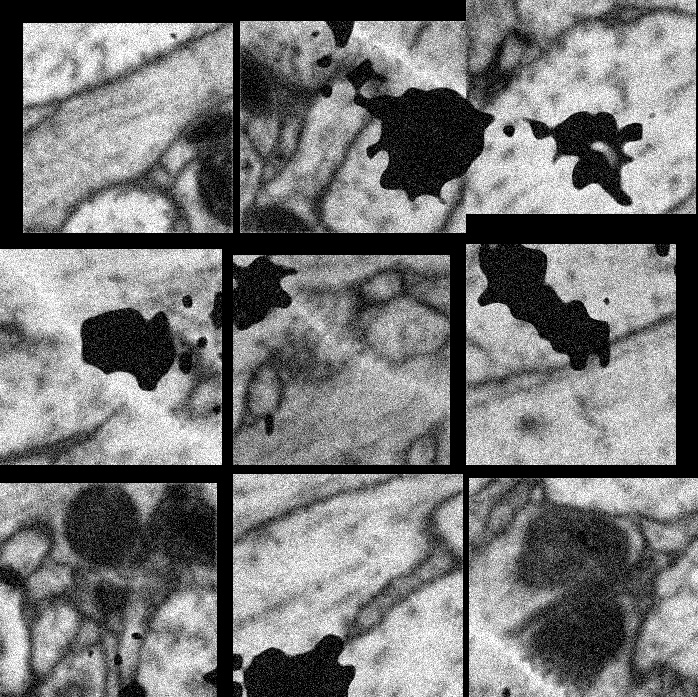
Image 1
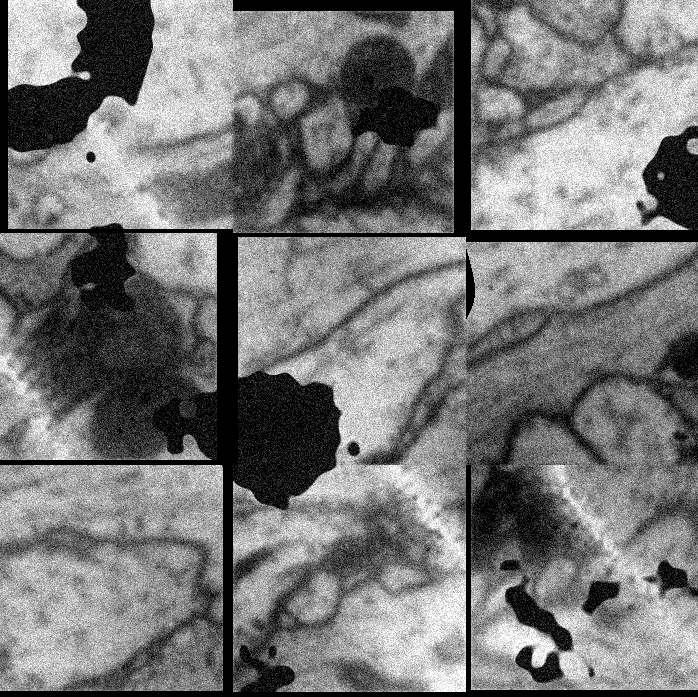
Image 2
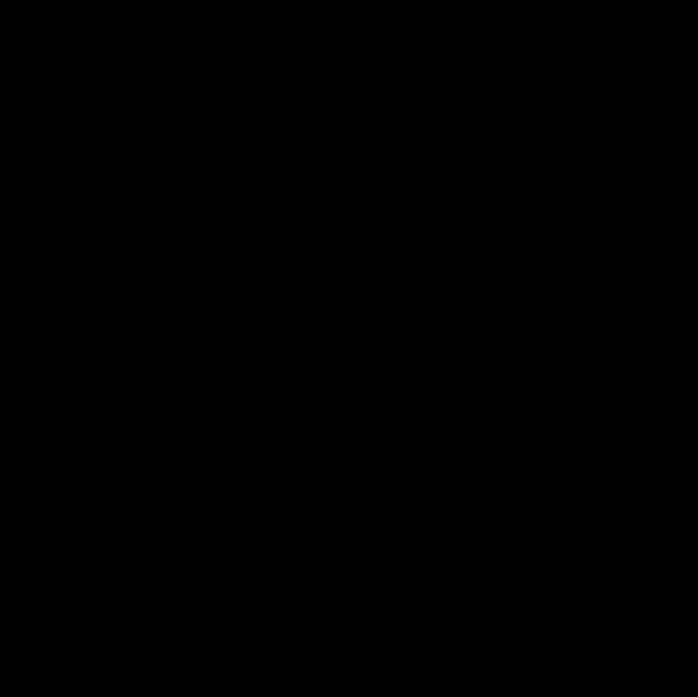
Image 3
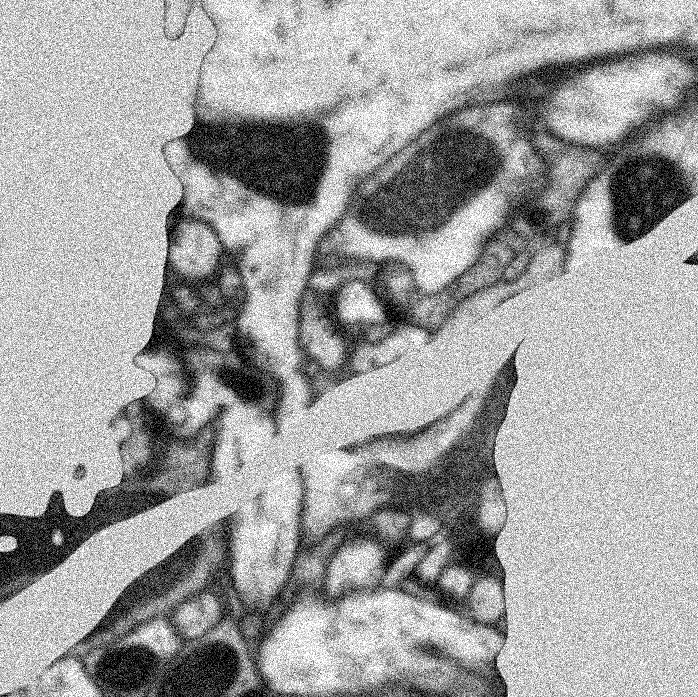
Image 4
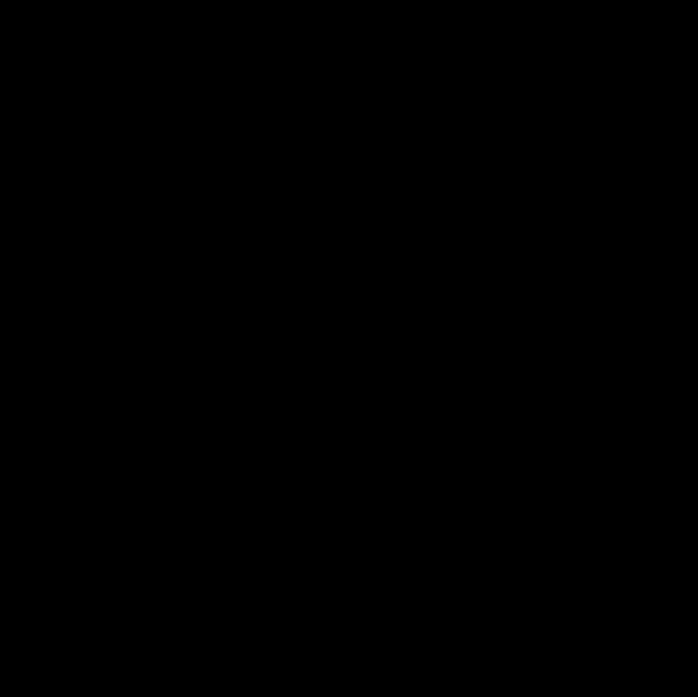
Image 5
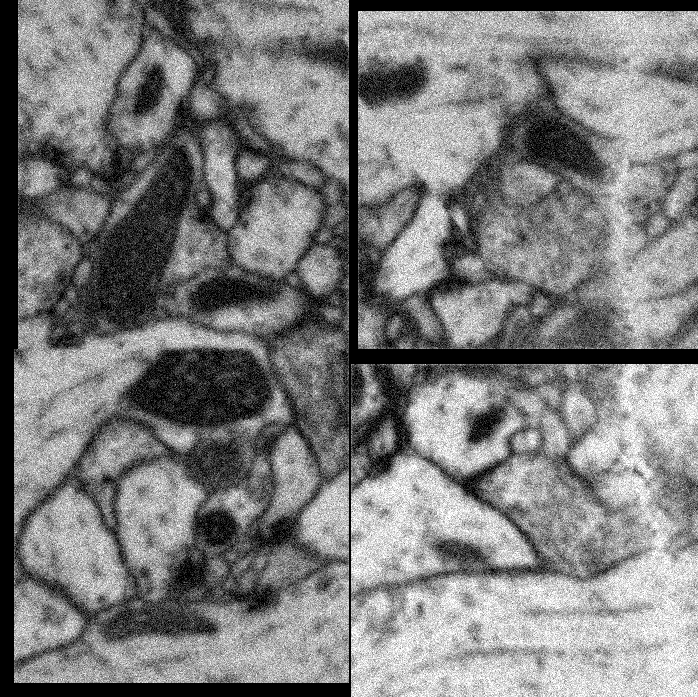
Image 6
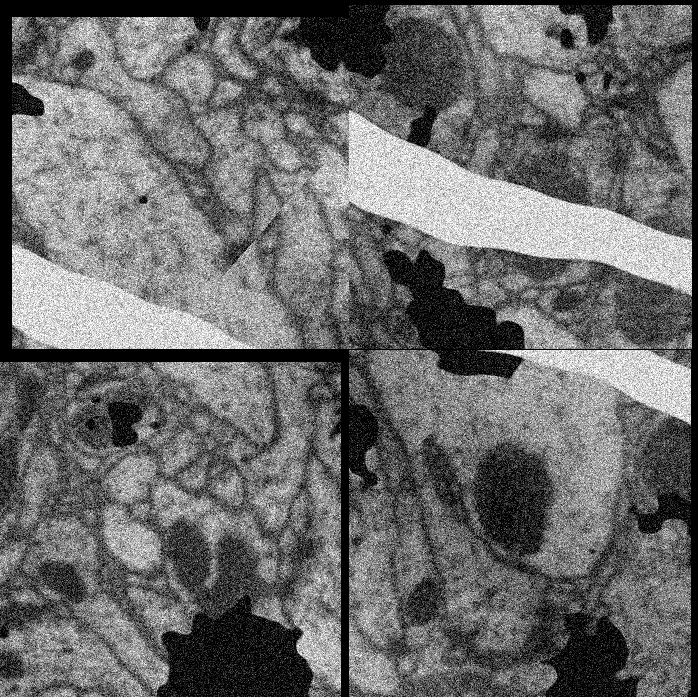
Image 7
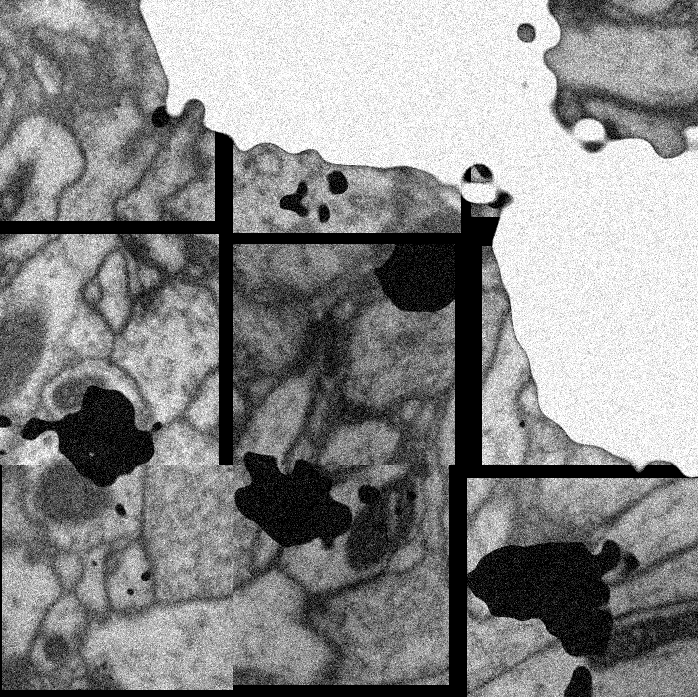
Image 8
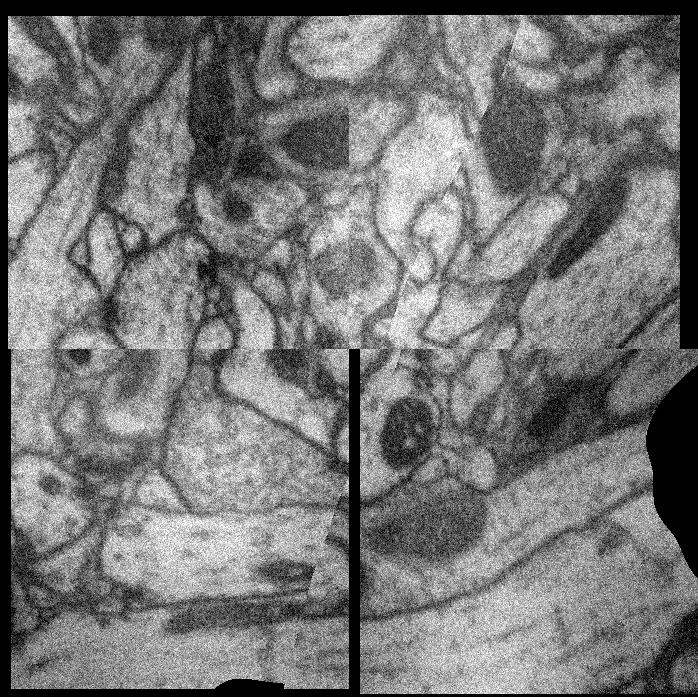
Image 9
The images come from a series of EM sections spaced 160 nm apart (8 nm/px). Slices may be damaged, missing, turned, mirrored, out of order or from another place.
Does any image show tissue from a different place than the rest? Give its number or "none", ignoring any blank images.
7

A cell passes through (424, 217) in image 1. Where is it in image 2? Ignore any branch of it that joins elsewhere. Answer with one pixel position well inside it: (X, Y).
(630, 661)

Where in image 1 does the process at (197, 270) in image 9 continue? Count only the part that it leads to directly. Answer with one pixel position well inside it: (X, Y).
(214, 392)

